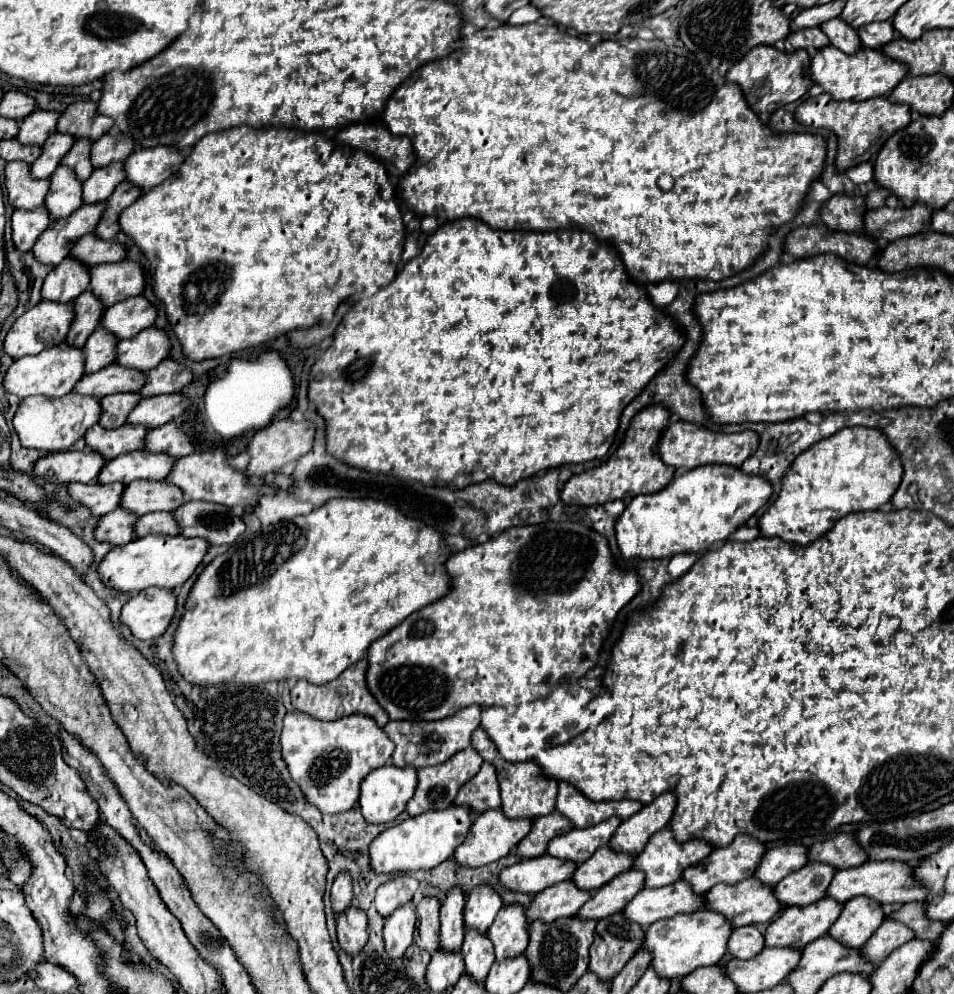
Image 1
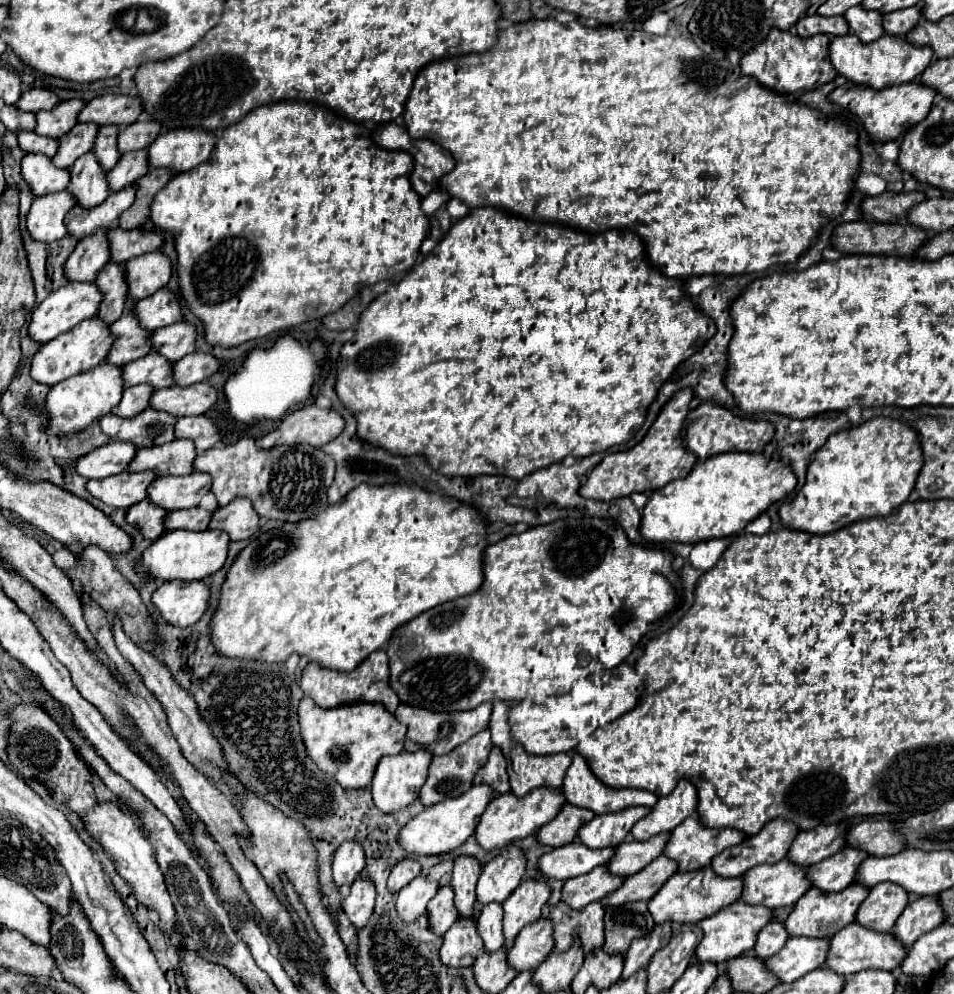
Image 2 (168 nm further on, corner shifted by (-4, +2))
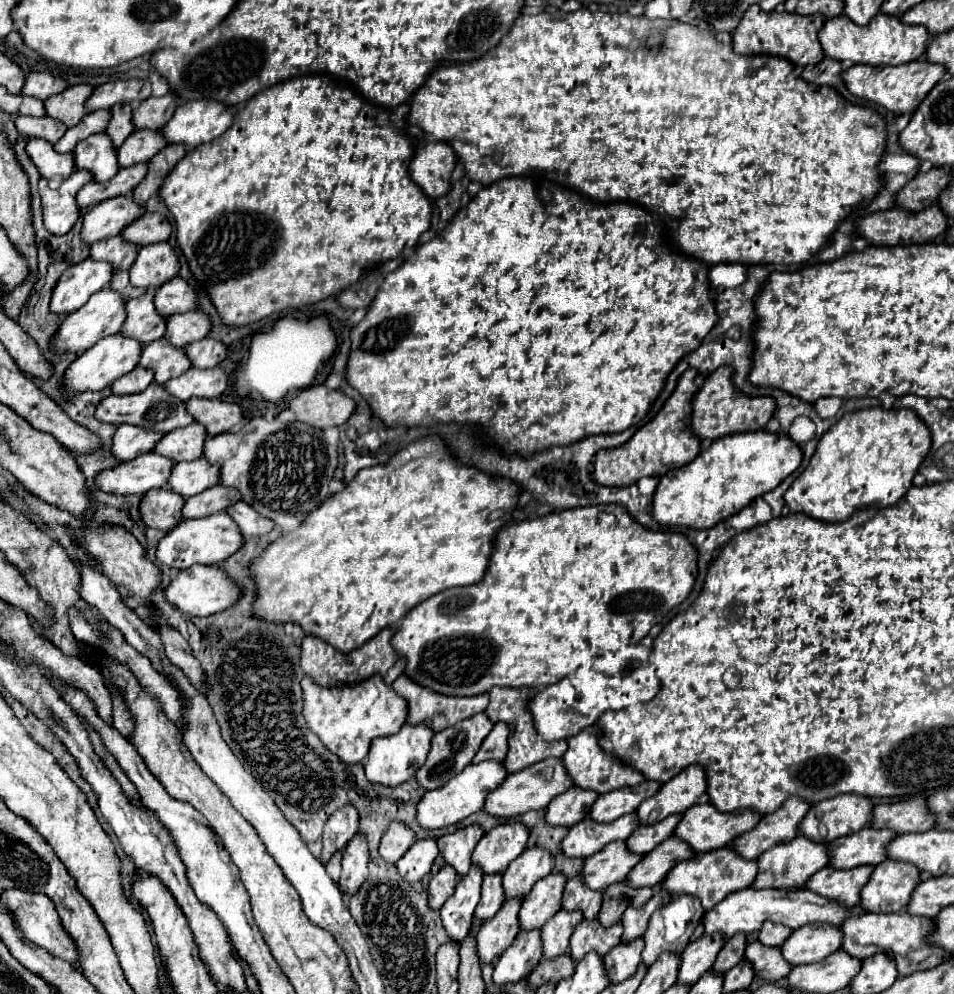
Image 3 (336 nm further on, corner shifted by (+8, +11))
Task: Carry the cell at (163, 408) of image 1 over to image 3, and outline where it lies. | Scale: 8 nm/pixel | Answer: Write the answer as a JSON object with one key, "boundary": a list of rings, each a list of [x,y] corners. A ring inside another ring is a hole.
{"boundary":[[[189,368],[181,376],[169,380],[163,388],[171,396],[179,400],[189,400],[191,396],[197,398],[217,398],[227,386],[227,376],[219,368],[211,370],[199,370],[199,368]]]}

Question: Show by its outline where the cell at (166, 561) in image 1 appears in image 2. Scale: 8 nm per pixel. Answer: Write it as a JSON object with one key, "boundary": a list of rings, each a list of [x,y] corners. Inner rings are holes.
{"boundary":[[[167,531],[159,541],[155,541],[145,553],[143,561],[137,567],[139,571],[151,573],[163,581],[197,581],[219,571],[227,561],[229,535],[225,531]]]}

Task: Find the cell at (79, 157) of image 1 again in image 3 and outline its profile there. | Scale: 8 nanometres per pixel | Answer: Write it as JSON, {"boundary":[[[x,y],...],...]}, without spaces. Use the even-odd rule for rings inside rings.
{"boundary":[[[117,104],[111,108],[111,120],[105,128],[105,134],[111,138],[113,146],[119,148],[123,144],[123,140],[133,132],[133,124],[131,124],[131,106],[129,104]]]}

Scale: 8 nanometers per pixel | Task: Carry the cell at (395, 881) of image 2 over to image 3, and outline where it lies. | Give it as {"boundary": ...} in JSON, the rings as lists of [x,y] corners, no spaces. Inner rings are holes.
{"boundary":[[[393,822],[381,838],[379,854],[387,864],[395,864],[411,848],[413,842],[415,842],[413,832],[405,824]]]}

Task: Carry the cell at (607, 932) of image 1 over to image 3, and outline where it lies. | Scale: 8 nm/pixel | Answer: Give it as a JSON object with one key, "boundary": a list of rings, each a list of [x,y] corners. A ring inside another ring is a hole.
{"boundary":[[[623,882],[611,884],[603,892],[601,912],[599,912],[597,920],[601,922],[601,926],[611,928],[613,924],[617,924],[621,920],[621,916],[629,904],[633,908],[643,908],[643,904],[647,904],[647,900],[651,896],[653,896],[653,888],[629,888]]]}

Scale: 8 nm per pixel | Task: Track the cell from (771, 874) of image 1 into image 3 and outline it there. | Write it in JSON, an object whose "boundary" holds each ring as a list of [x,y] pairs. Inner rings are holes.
{"boundary":[[[835,796],[813,804],[799,824],[799,836],[805,836],[813,842],[829,844],[835,838],[859,832],[869,824],[871,800],[867,796]]]}

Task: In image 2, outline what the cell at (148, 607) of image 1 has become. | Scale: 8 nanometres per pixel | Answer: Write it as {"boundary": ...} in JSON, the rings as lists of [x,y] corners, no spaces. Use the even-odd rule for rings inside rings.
{"boundary":[[[165,581],[153,593],[153,605],[169,625],[191,627],[207,611],[211,587],[203,581]]]}

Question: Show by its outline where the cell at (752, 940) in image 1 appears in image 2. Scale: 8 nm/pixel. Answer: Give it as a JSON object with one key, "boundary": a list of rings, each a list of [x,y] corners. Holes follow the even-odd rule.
{"boundary":[[[769,923],[765,929],[761,929],[761,935],[757,937],[755,955],[761,959],[773,957],[785,947],[787,939],[789,939],[789,933],[783,923]]]}

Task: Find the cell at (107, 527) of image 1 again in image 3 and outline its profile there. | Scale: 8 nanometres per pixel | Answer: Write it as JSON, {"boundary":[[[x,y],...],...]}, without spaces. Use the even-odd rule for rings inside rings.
{"boundary":[[[153,488],[145,492],[139,504],[139,514],[143,518],[143,524],[149,528],[157,528],[167,532],[169,528],[175,528],[175,524],[181,520],[181,506],[183,498],[167,488]]]}

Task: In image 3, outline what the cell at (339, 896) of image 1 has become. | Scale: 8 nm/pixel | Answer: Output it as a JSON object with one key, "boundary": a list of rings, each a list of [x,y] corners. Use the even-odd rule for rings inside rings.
{"boundary":[[[345,806],[329,816],[323,828],[321,864],[327,864],[337,852],[343,852],[347,842],[357,834],[359,814],[353,806]]]}

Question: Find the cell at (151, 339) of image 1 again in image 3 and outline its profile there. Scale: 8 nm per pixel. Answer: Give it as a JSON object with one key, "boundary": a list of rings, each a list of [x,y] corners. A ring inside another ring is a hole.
{"boundary":[[[191,310],[167,318],[165,340],[169,340],[177,348],[183,348],[185,344],[205,338],[207,332],[209,332],[209,318],[201,310]]]}

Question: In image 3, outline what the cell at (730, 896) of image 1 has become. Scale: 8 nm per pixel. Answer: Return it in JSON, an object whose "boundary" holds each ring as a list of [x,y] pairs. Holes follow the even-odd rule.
{"boundary":[[[797,836],[793,842],[777,844],[775,848],[763,852],[757,858],[759,872],[757,872],[757,878],[751,884],[751,888],[757,888],[757,890],[761,890],[761,888],[781,888],[781,890],[799,888],[799,886],[805,884],[805,880],[809,876],[813,876],[815,872],[819,872],[821,868],[825,868],[827,862],[829,862],[829,858],[827,858],[825,844],[815,844],[815,842],[807,840],[807,838]]]}

